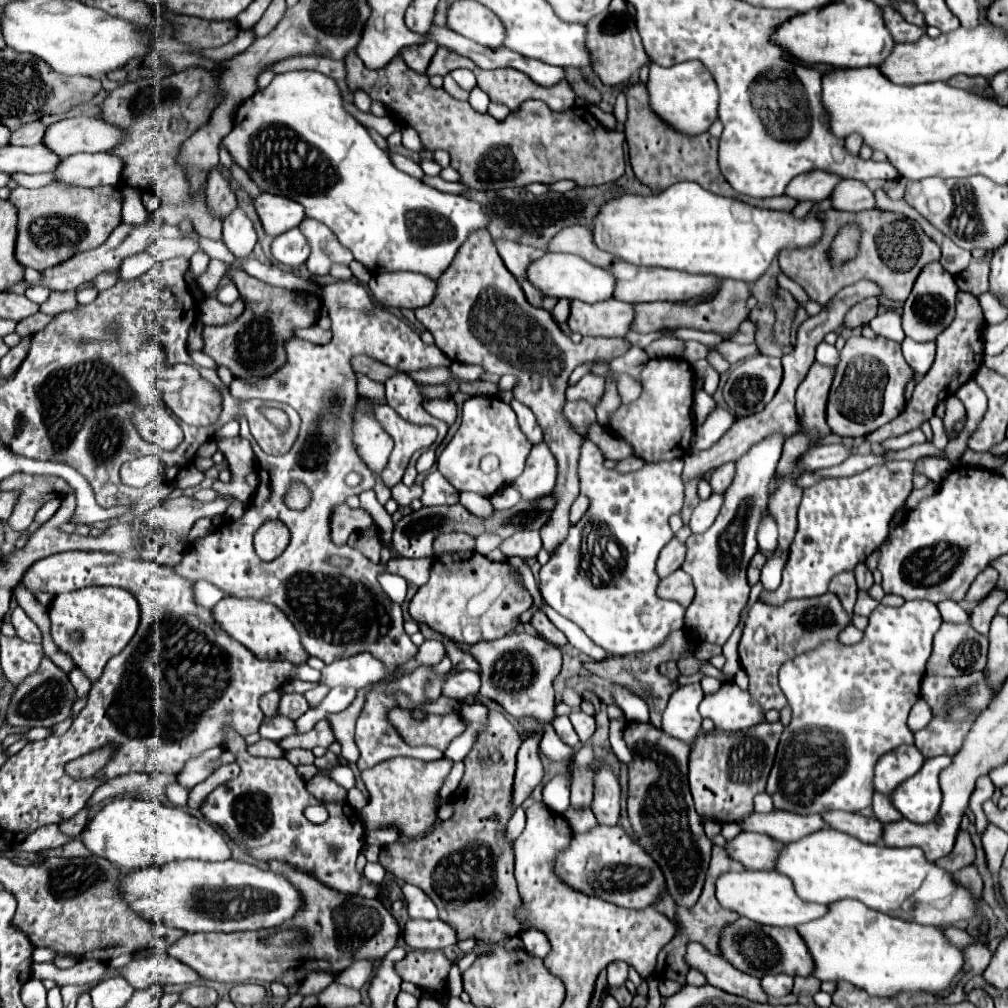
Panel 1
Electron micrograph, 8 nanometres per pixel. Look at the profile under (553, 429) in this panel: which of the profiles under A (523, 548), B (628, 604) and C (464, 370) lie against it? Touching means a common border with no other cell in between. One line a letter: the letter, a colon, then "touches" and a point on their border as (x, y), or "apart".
A: touches (541, 538)
B: touches (578, 444)
C: touches (470, 364)

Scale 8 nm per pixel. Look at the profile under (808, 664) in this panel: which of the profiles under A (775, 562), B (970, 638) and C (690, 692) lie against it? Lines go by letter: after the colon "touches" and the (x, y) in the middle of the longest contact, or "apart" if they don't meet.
A: apart
B: touches (932, 647)
C: apart

